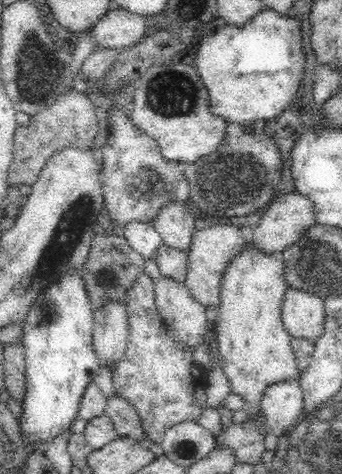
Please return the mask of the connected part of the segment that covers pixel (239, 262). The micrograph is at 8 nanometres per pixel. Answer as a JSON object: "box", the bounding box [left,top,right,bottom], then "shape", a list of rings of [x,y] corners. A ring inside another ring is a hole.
{"box":[213,242,301,417],"shape":[[[247,242],[221,274],[220,306],[213,329],[220,341],[221,366],[232,382],[231,390],[246,401],[242,410],[250,417],[261,417],[259,400],[268,385],[301,376],[292,351],[293,338],[283,326],[282,304],[290,289],[286,285],[286,273],[282,273],[284,268],[286,261],[279,254],[262,253],[258,245]]]}

